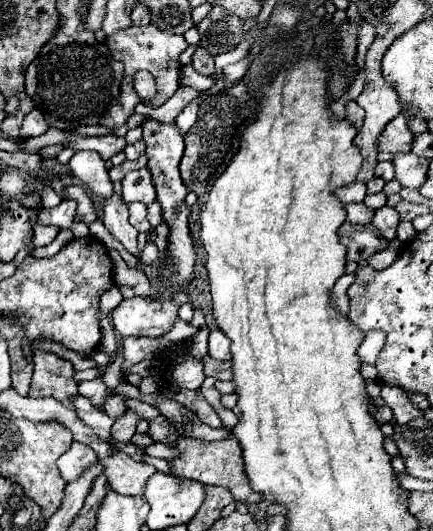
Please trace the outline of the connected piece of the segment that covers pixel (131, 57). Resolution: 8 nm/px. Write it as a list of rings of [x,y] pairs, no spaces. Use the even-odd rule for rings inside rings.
[[[149,24],[145,28],[133,26],[133,28],[127,28],[123,32],[115,32],[113,36],[109,36],[107,38],[107,46],[109,46],[113,58],[125,64],[125,72],[123,72],[123,82],[121,82],[121,102],[117,104],[117,108],[113,108],[113,112],[109,112],[109,116],[105,116],[105,120],[101,120],[101,124],[109,126],[109,128],[115,128],[115,126],[125,124],[127,118],[133,114],[133,108],[139,102],[137,94],[133,92],[133,84],[131,84],[133,82],[133,74],[137,70],[147,70],[147,72],[151,72],[155,76],[157,94],[151,100],[153,108],[165,104],[173,96],[173,92],[179,88],[179,76],[181,76],[179,56],[187,48],[187,42],[185,42],[185,38],[181,34],[165,32],[165,30],[157,28],[155,24]]]

